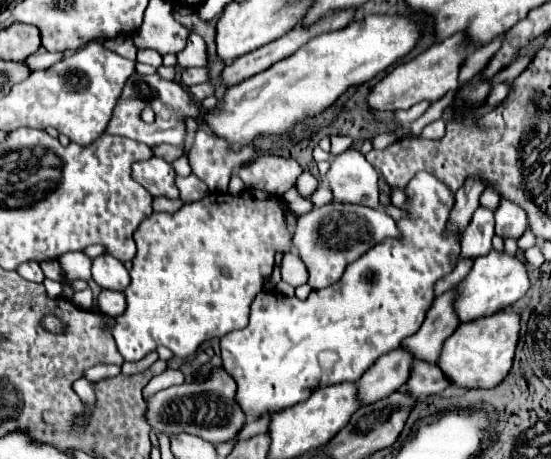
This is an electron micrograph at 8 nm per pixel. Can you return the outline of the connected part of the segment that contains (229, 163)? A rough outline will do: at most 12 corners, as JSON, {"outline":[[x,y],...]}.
{"outline":[[198,129],[190,147],[160,145],[154,155],[188,153],[192,173],[212,193],[226,193],[234,169],[258,155],[254,143],[234,151]]}

